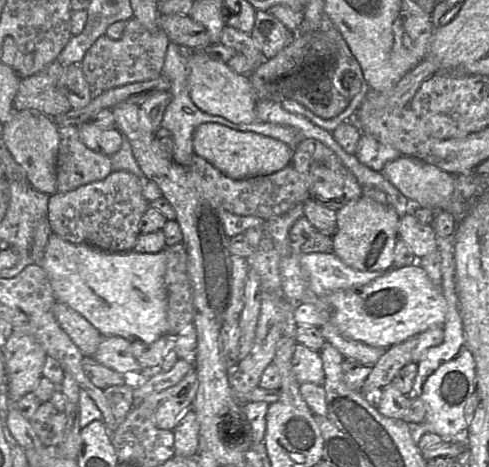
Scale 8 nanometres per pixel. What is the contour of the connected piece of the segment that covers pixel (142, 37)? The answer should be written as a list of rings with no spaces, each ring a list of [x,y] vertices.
[[[135,17],[127,20],[119,39],[111,39],[106,34],[100,36],[88,49],[80,63],[82,72],[92,90],[92,98],[110,89],[149,81],[160,76],[168,45],[169,37],[162,29],[152,33]]]

